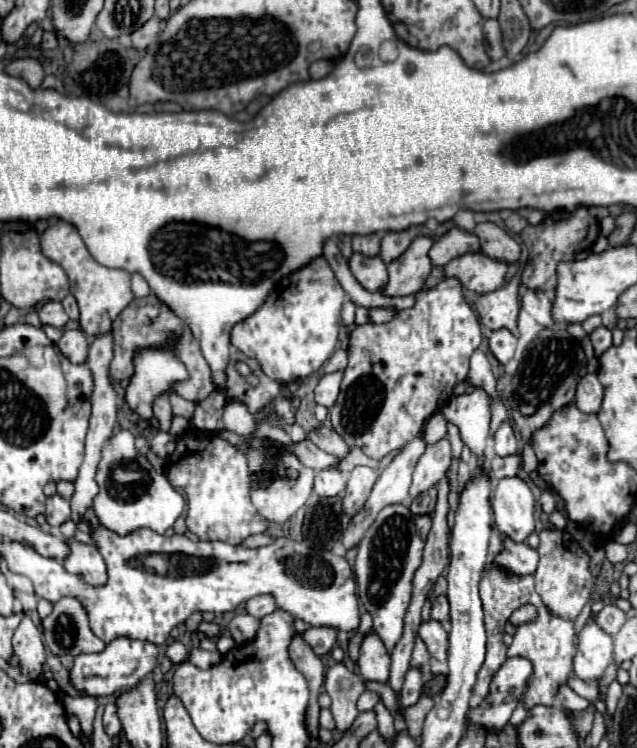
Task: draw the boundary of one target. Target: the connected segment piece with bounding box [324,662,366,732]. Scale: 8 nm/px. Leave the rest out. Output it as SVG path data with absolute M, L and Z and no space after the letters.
M340 662L328 668L324 676L324 688L332 698L330 712L338 722L336 728L344 732L344 728L350 726L350 708L354 708L354 700L358 700L360 694L366 690L364 680Z

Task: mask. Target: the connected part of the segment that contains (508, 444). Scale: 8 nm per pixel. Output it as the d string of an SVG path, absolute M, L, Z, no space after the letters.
M504 420L500 424L500 428L496 430L496 434L494 434L494 450L496 450L498 456L510 456L510 454L518 454L520 452L516 434L514 434L514 430L512 430L508 420Z

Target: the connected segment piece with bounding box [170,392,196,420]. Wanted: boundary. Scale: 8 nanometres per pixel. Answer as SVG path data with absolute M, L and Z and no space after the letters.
M172 392L170 394L170 402L172 402L172 410L174 410L174 416L184 416L186 420L190 420L192 418L192 414L194 414L194 402L188 402L188 400L184 400L184 398L180 398L176 392Z

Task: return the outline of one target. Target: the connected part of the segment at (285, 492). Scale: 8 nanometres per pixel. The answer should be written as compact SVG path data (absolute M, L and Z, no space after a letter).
M284 452L282 462L284 466L298 472L296 480L274 478L268 486L256 486L252 490L252 504L256 506L256 510L266 520L276 524L282 524L294 516L294 512L310 496L312 480L314 480L314 470L302 466L294 454Z

